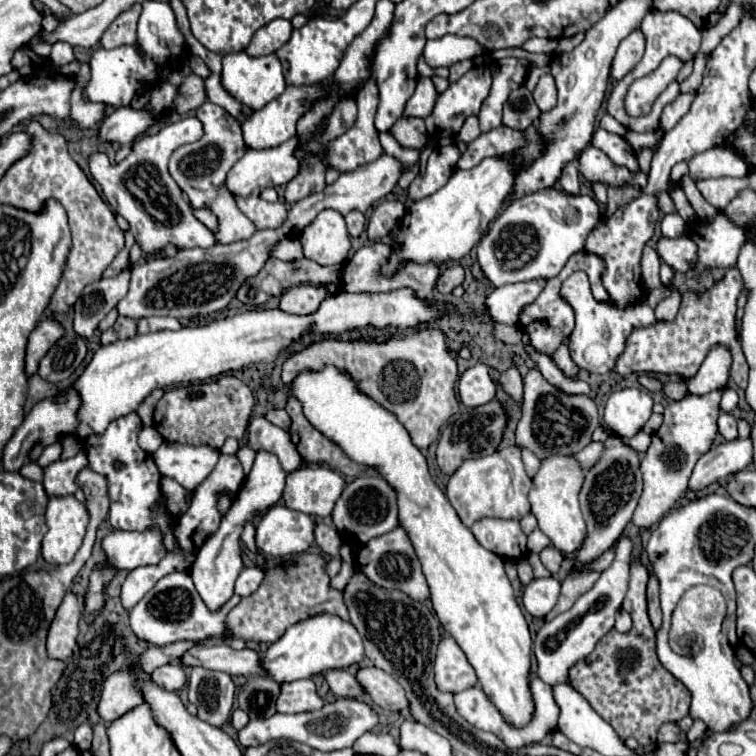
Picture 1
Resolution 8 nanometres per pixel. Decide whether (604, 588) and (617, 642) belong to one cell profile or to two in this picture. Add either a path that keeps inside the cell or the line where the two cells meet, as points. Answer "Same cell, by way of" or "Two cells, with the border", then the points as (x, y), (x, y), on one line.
Two cells, with the border (568, 682), (569, 669), (577, 661), (587, 658), (595, 650), (598, 642), (614, 628)

